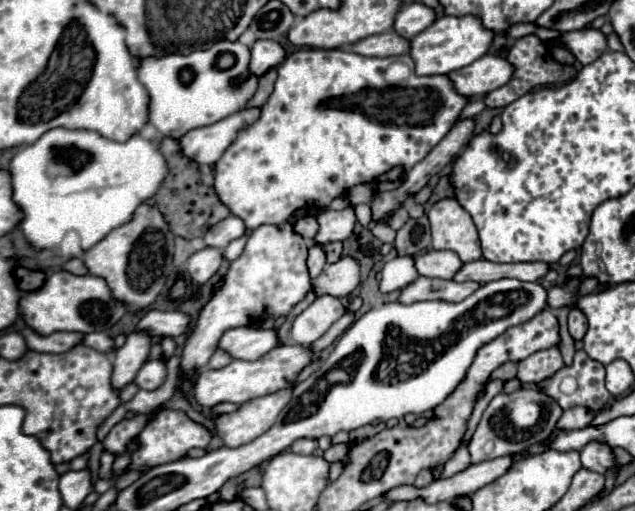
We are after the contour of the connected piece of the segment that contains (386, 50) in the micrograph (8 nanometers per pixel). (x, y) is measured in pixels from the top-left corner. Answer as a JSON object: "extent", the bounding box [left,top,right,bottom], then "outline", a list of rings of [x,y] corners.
{"extent":[352,31,410,57],"outline":[[[388,31],[354,43],[352,51],[366,57],[396,57],[410,51],[410,41],[402,39],[396,31]]]}

